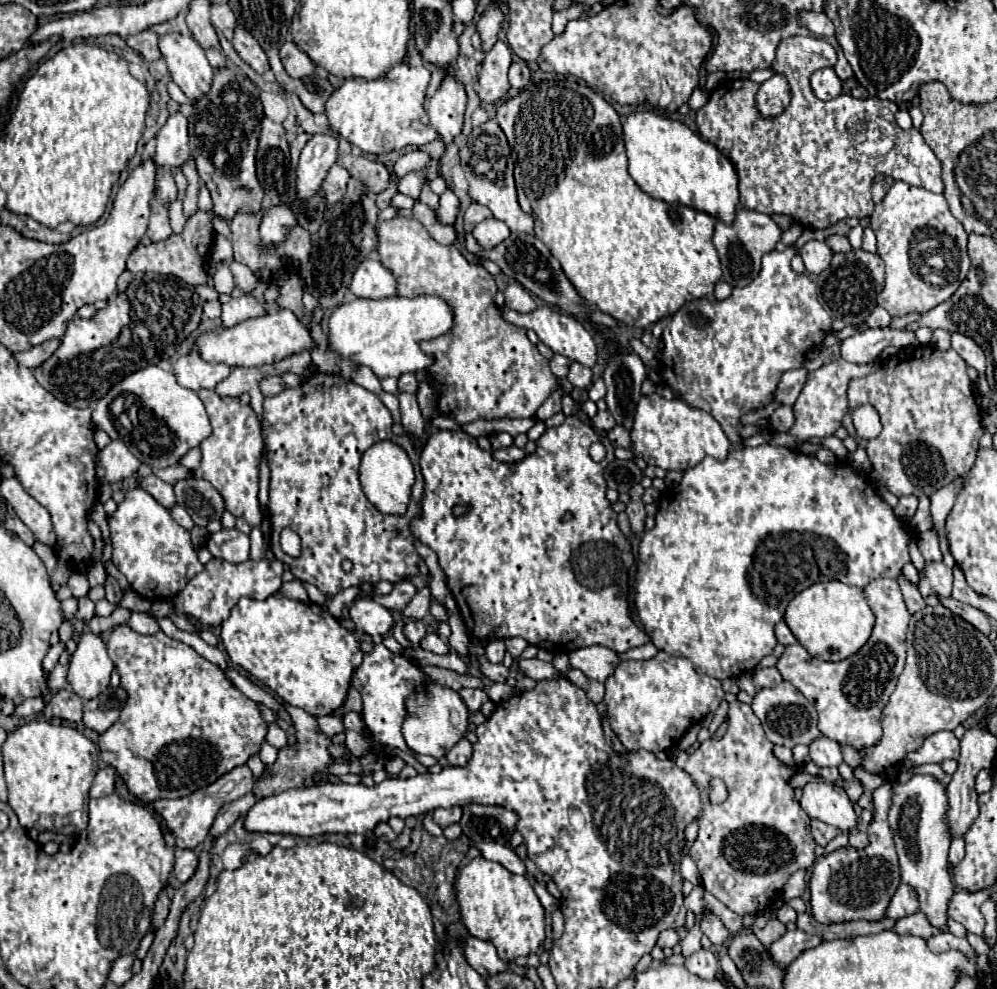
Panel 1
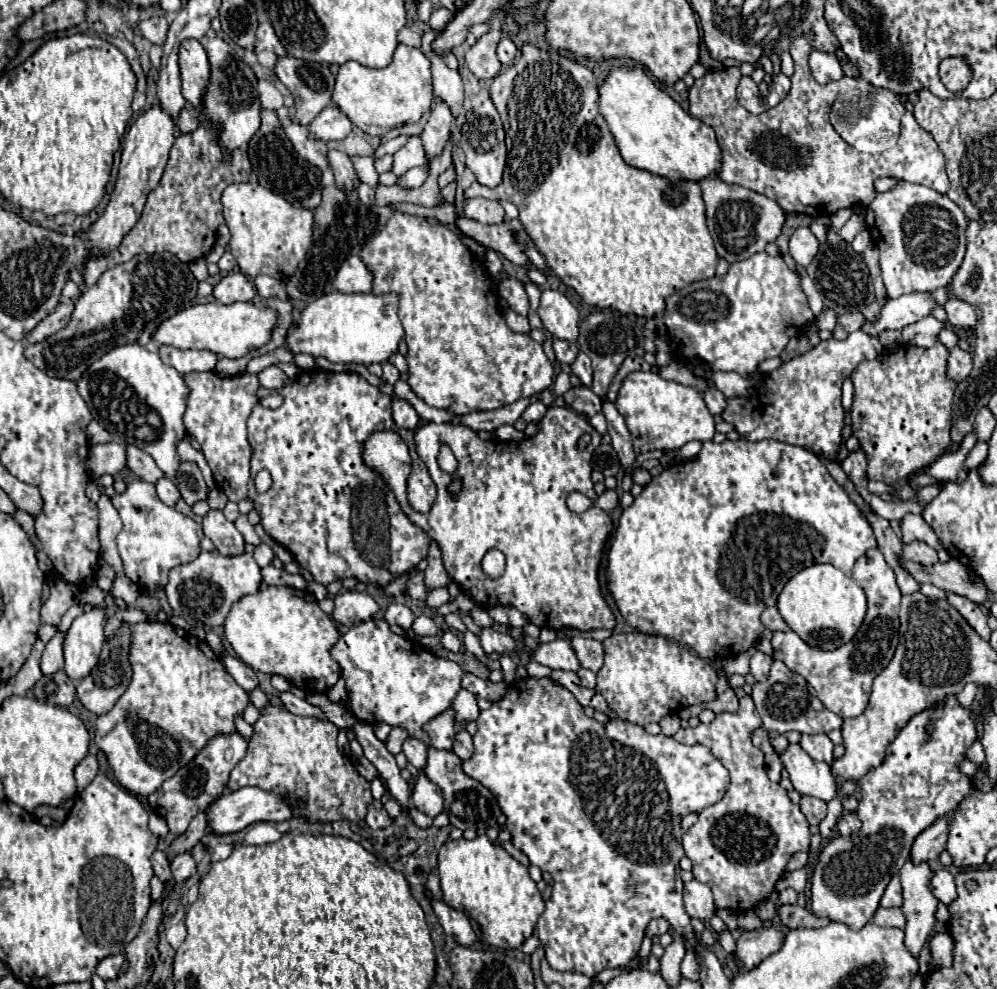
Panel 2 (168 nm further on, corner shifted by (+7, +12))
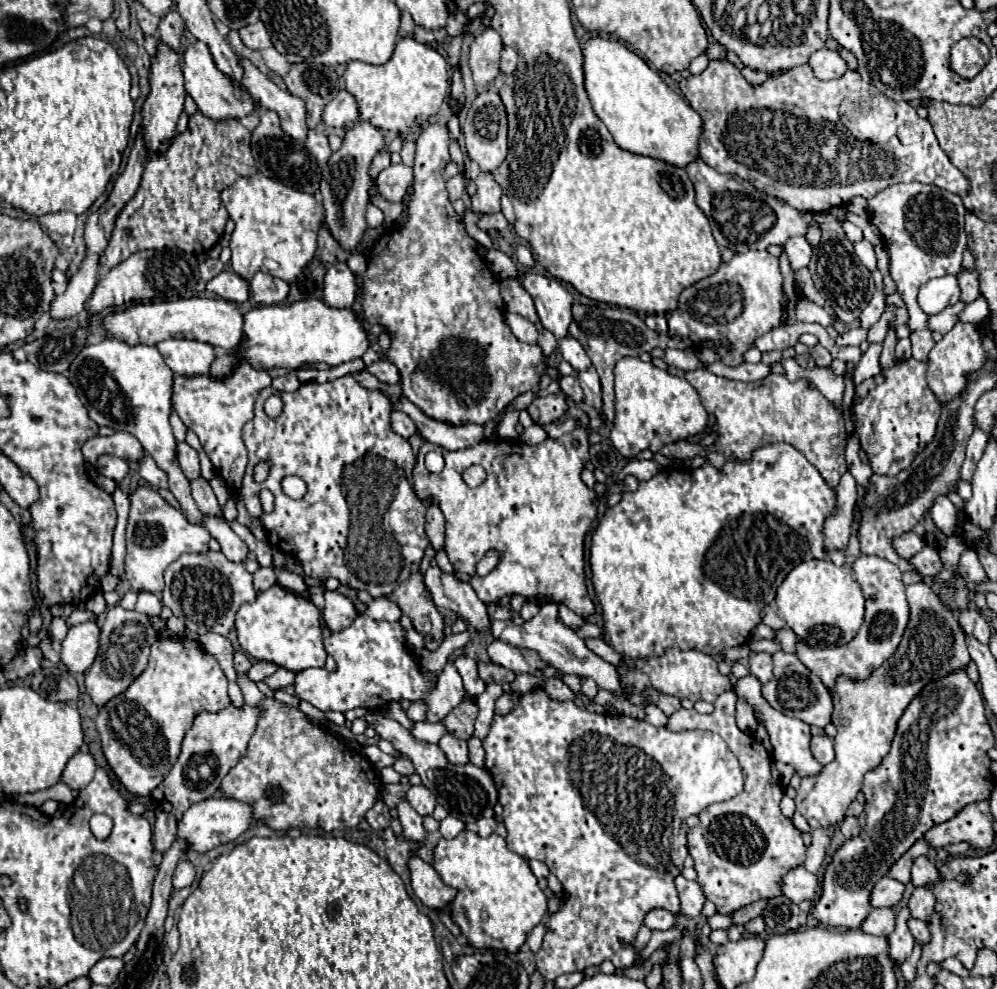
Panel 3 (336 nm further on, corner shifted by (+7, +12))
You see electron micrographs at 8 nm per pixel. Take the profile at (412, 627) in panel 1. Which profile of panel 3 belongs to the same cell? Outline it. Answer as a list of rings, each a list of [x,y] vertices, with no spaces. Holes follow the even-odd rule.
[[[380,597],[380,599],[374,599],[368,609],[366,609],[366,615],[370,615],[372,619],[382,619],[382,621],[400,621],[402,617],[402,609],[394,603],[394,601],[388,601],[386,597]]]

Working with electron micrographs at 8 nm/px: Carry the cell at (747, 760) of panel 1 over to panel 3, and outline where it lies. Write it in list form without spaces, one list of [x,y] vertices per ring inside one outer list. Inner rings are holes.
[[[726,691],[716,699],[712,715],[680,709],[668,717],[666,725],[670,731],[708,729],[718,733],[728,743],[728,749],[734,753],[744,773],[744,791],[730,801],[706,807],[700,813],[700,823],[688,831],[688,853],[694,859],[694,869],[698,873],[696,881],[706,899],[714,901],[716,911],[722,915],[732,915],[762,897],[782,895],[778,881],[786,871],[802,865],[806,857],[802,833],[794,827],[792,819],[784,817],[780,811],[784,791],[770,775],[772,759],[752,735],[746,735],[736,727],[734,705],[736,693]]]

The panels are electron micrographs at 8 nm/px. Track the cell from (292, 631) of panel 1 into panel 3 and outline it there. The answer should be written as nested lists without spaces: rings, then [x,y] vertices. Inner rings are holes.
[[[280,585],[260,591],[252,603],[244,603],[236,613],[234,627],[242,651],[256,661],[270,661],[292,673],[300,673],[310,667],[324,667],[326,663],[328,655],[322,645],[320,609],[312,601],[294,595]]]

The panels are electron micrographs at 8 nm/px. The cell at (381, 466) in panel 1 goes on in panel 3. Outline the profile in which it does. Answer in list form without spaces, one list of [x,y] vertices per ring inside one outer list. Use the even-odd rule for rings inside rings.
[[[576,425],[576,429],[582,429],[582,441],[578,447],[574,445],[576,435],[566,433],[560,439],[544,439],[540,445],[526,445],[520,441],[480,441],[472,447],[448,451],[440,445],[434,445],[430,441],[424,441],[418,451],[418,461],[412,473],[414,493],[417,497],[428,503],[432,497],[436,497],[436,505],[440,505],[440,511],[446,519],[446,553],[450,557],[452,567],[458,573],[466,573],[470,579],[472,589],[484,603],[494,603],[500,597],[510,595],[522,595],[524,599],[532,603],[544,603],[544,601],[556,601],[564,603],[568,609],[578,613],[580,617],[588,619],[594,615],[594,603],[588,597],[586,589],[586,573],[584,573],[584,539],[590,531],[592,523],[598,517],[598,505],[596,505],[596,493],[588,489],[582,481],[582,471],[588,461],[588,431],[582,425]],[[428,451],[436,451],[446,459],[446,465],[442,473],[430,473],[424,465],[424,457]],[[470,465],[482,465],[486,471],[486,479],[478,487],[468,487],[462,481],[462,471]],[[488,549],[498,549],[504,553],[504,561],[486,577],[476,575],[476,563],[482,559],[482,555]]]

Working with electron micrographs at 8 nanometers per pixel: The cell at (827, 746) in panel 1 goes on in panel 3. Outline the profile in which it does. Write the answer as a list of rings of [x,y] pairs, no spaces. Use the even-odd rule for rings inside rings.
[[[812,737],[812,755],[822,763],[830,763],[834,759],[834,743],[830,737]]]

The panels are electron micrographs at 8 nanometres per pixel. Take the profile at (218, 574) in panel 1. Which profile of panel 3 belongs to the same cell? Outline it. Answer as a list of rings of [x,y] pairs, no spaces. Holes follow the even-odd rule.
[[[190,553],[176,559],[164,573],[166,587],[162,591],[162,605],[168,607],[174,617],[184,621],[190,631],[196,633],[218,633],[228,635],[234,627],[234,615],[238,607],[246,601],[256,599],[256,589],[252,585],[252,575],[246,571],[244,563],[232,563],[222,553]]]

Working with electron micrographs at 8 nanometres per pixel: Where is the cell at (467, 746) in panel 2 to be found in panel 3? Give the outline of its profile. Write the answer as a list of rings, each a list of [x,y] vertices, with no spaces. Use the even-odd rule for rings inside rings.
[[[478,737],[468,739],[468,751],[470,751],[470,763],[476,767],[482,767],[484,765],[484,749],[482,749],[482,741]]]

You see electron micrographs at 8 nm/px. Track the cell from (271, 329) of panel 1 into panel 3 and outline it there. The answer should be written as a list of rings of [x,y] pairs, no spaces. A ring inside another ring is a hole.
[[[194,297],[168,303],[136,305],[128,311],[108,315],[104,319],[104,329],[112,337],[122,337],[128,345],[156,345],[164,339],[196,339],[210,343],[216,349],[232,351],[236,345],[240,345],[240,337],[244,337],[244,315],[232,301]]]

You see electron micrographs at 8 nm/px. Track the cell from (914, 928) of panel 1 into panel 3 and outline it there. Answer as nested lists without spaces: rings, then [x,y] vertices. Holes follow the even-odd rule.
[[[872,909],[866,921],[862,923],[862,931],[870,935],[888,935],[896,927],[896,915],[892,909]]]

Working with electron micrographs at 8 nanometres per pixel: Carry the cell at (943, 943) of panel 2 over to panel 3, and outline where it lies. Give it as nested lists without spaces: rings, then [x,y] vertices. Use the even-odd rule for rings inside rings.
[[[910,919],[910,931],[912,931],[912,935],[916,937],[916,941],[920,943],[920,945],[926,945],[928,941],[930,941],[930,929],[928,929],[928,925],[924,923],[924,921],[920,921],[920,919]]]

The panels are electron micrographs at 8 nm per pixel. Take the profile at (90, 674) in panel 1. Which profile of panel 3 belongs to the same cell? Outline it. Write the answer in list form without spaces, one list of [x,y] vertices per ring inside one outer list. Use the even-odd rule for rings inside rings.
[[[94,619],[74,625],[68,629],[68,635],[62,641],[62,663],[70,673],[84,673],[96,659],[98,653],[100,629]]]

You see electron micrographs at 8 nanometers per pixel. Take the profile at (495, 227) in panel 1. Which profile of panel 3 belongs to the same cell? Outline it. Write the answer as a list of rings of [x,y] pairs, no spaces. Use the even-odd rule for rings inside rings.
[[[480,173],[474,179],[478,191],[472,197],[472,211],[474,213],[498,213],[500,211],[500,197],[502,191],[494,181],[492,173]]]

